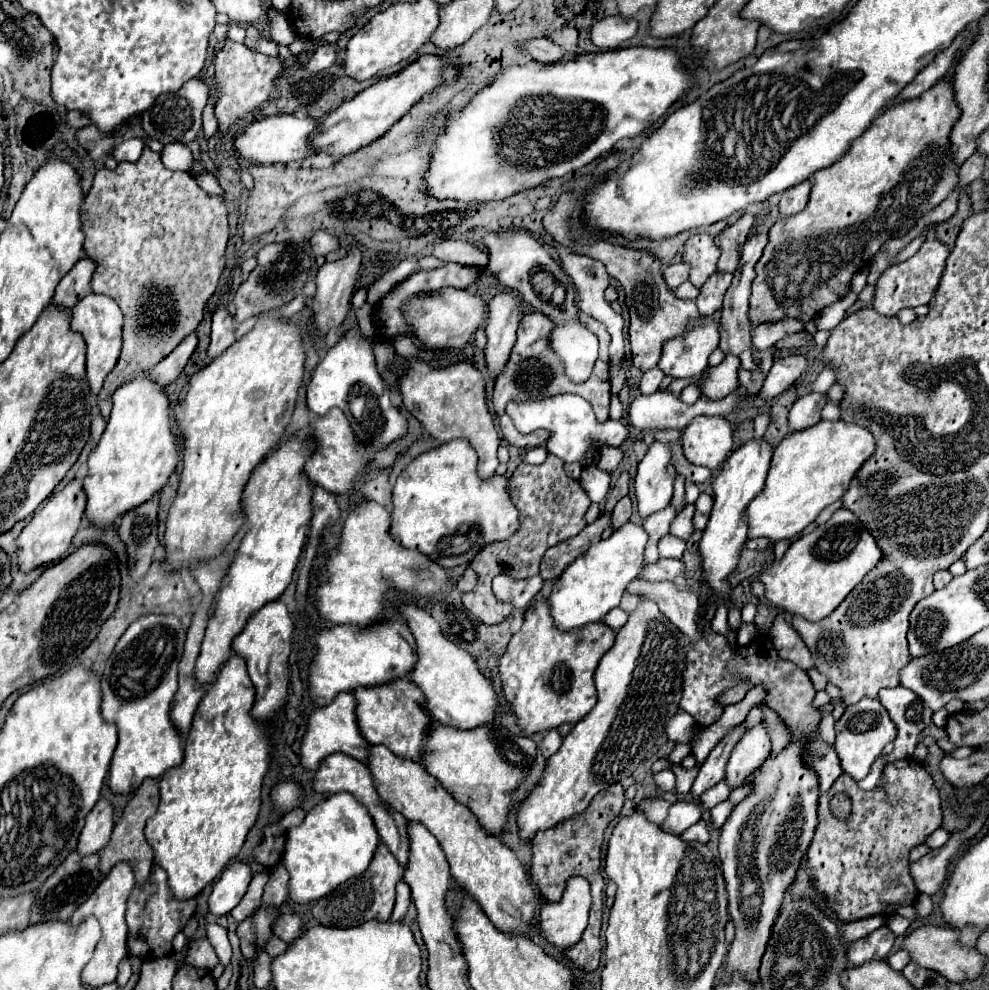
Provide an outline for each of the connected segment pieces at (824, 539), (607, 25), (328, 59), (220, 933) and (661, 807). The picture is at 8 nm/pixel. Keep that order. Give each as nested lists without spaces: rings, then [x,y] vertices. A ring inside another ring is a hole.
[[[840,508],[826,524],[800,536],[780,562],[772,562],[764,568],[760,580],[766,586],[766,598],[774,606],[780,606],[788,614],[798,614],[808,622],[818,622],[832,614],[880,560],[882,550],[874,536],[850,510]]]
[[[608,16],[598,20],[592,26],[592,42],[602,50],[614,50],[630,40],[638,30],[638,22],[634,18],[624,16]]]
[[[320,44],[316,50],[314,50],[314,54],[312,54],[312,58],[310,58],[310,62],[306,64],[306,68],[310,70],[310,72],[320,72],[320,70],[326,70],[326,68],[330,68],[334,62],[336,62],[336,46],[334,44]]]
[[[196,914],[194,918],[198,920],[198,924],[200,924],[202,928],[206,928],[206,934],[208,934],[208,938],[210,938],[210,942],[212,942],[216,954],[218,954],[220,966],[226,968],[226,966],[230,964],[230,958],[232,958],[232,948],[230,948],[228,936],[226,936],[226,928],[222,928],[222,926],[218,926],[218,924],[210,924],[210,922],[208,922],[204,916],[200,916],[200,914]]]
[[[646,798],[646,800],[642,800],[640,804],[638,804],[638,808],[648,816],[648,820],[650,822],[654,822],[654,824],[662,824],[664,820],[666,820],[666,816],[668,816],[668,811],[671,804],[662,800],[662,798]]]

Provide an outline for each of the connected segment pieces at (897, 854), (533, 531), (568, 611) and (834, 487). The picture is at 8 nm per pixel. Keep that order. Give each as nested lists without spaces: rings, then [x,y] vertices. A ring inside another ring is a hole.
[[[906,758],[886,764],[884,784],[868,792],[862,790],[852,776],[842,774],[838,776],[836,784],[832,784],[832,788],[824,792],[818,800],[818,826],[810,842],[810,848],[806,852],[810,878],[816,884],[816,888],[826,896],[830,908],[844,922],[860,920],[872,914],[892,914],[896,912],[898,906],[912,906],[918,898],[918,890],[908,874],[908,852],[914,846],[922,844],[940,826],[940,822],[942,822],[942,812],[940,812],[938,790],[932,782],[932,776],[918,760]],[[836,792],[846,792],[852,800],[852,812],[844,820],[838,820],[830,812],[830,798]]]
[[[548,454],[548,458],[538,466],[520,464],[510,476],[510,496],[520,512],[520,532],[516,532],[512,540],[488,544],[488,548],[476,554],[472,568],[480,576],[478,590],[462,594],[464,606],[484,624],[502,624],[512,614],[510,604],[502,604],[494,598],[492,578],[498,574],[510,574],[514,578],[530,578],[540,574],[544,552],[550,546],[576,536],[586,526],[584,514],[590,506],[590,498],[586,496],[582,484],[564,472],[564,462],[554,454]]]
[[[624,524],[612,532],[610,538],[600,540],[586,554],[578,556],[556,580],[552,594],[550,594],[550,608],[558,628],[574,630],[590,622],[600,622],[612,608],[620,604],[626,586],[640,574],[644,560],[644,546],[648,534],[638,524]]]
[[[820,420],[810,428],[790,432],[774,450],[764,490],[748,506],[748,538],[766,536],[778,542],[800,534],[826,506],[842,500],[852,476],[874,450],[874,436],[846,420]]]

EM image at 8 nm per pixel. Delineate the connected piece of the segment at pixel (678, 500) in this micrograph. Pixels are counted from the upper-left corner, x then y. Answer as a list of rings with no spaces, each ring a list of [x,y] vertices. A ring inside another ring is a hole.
[[[678,476],[676,484],[674,484],[674,498],[672,498],[672,506],[676,508],[676,512],[680,512],[684,508],[684,478]]]

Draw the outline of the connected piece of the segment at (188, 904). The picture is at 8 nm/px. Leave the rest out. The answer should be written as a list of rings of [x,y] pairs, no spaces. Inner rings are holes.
[[[154,868],[150,878],[142,888],[134,888],[130,900],[128,900],[128,912],[126,912],[126,922],[128,922],[128,948],[132,956],[138,956],[142,960],[152,960],[160,958],[172,952],[172,938],[176,932],[180,932],[186,922],[192,918],[196,910],[196,898],[188,900],[178,900],[172,896],[166,872],[162,868]]]

